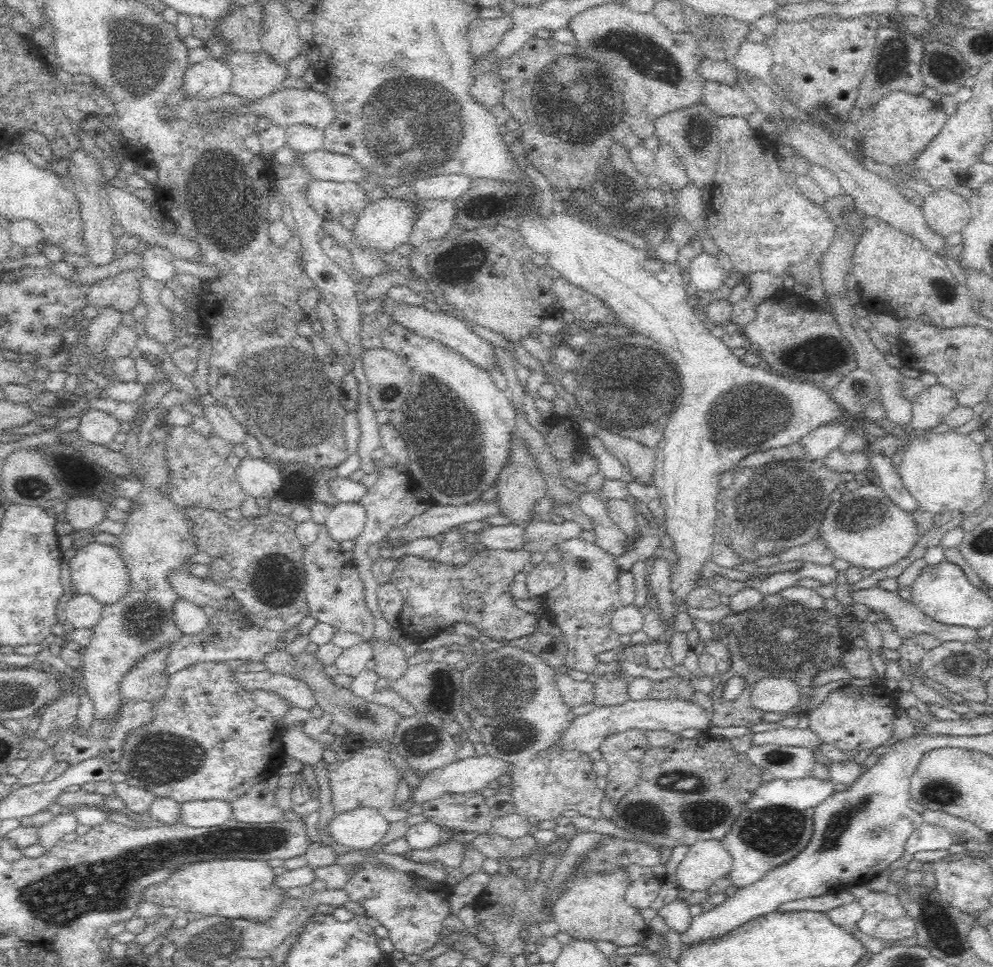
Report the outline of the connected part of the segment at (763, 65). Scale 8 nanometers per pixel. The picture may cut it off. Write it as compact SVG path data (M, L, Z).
M746 41L741 44L734 58L735 66L748 75L761 79L766 85L772 84L771 66L773 56L766 43Z

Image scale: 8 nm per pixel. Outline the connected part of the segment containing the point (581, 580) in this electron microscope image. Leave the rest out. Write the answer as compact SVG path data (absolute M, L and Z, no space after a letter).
M572 538L554 544L550 549L560 552L559 564L564 569L564 582L542 597L542 608L548 609L546 619L558 626L566 637L568 648L564 665L568 670L591 674L598 654L620 650L619 635L610 627L614 614L624 605L618 594L618 574L614 557L598 545L583 538Z

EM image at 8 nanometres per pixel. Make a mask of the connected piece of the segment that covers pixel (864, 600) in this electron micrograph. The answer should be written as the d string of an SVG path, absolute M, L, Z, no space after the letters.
M879 586L872 588L860 588L860 590L850 591L850 596L854 599L854 602L859 602L862 606L868 607L872 612L878 614L883 613L887 617L894 629L900 634L900 637L904 640L909 637L916 637L922 634L928 634L935 636L942 643L946 642L962 642L970 643L977 638L977 631L974 628L960 628L958 626L946 626L939 624L930 618L927 618L912 602L904 600L899 596L897 591L887 591Z

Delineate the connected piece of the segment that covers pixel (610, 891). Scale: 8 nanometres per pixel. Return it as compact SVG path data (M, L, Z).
M597 845L576 856L567 883L557 901L552 902L550 915L558 923L559 930L573 939L608 940L616 946L634 946L644 941L649 931L640 912L626 903L626 891L631 885L628 872L625 865L600 873L585 870L583 862L594 849L597 849Z

